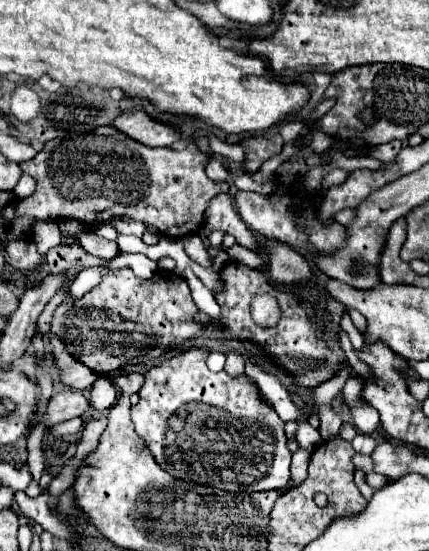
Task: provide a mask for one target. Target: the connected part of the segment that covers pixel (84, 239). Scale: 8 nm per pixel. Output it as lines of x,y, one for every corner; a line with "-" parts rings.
62,232
62,244
68,246
68,244
74,244
74,242
78,242
88,254
100,256
100,258
106,258
106,260
114,258
116,252
118,252
116,242
106,240
106,238
102,238
102,236
94,234
94,232
78,232
78,234

